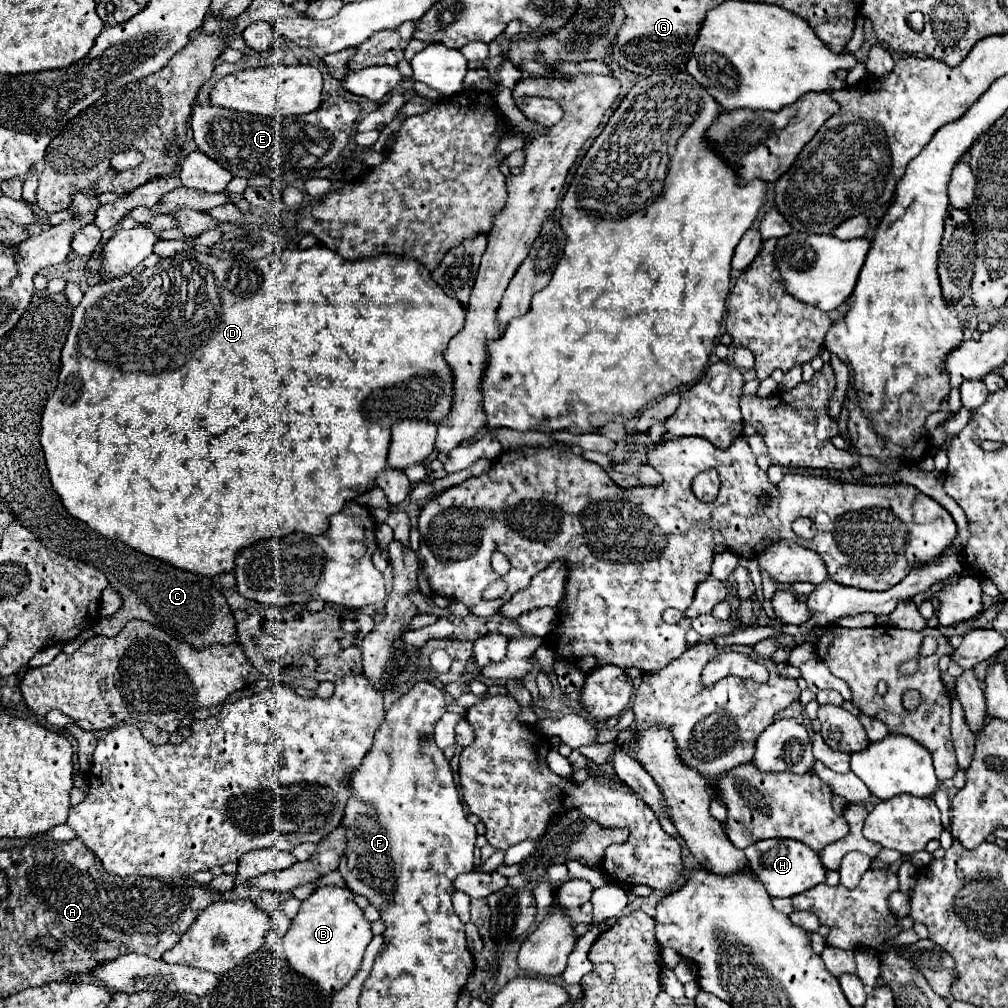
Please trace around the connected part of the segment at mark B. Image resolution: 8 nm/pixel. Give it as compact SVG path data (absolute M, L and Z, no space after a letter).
M318 887L306 901L302 901L298 915L284 935L284 959L324 995L334 995L358 973L370 939L370 923L354 903L354 893L348 891L348 887Z

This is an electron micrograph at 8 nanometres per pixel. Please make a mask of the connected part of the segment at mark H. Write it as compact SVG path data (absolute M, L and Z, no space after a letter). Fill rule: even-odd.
M766 839L752 843L746 849L746 857L750 869L760 877L772 897L794 897L826 879L826 869L822 867L818 853L796 839Z

